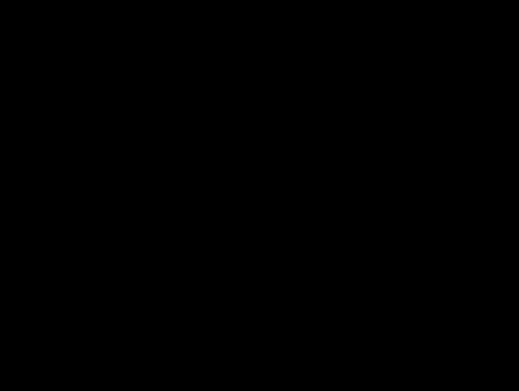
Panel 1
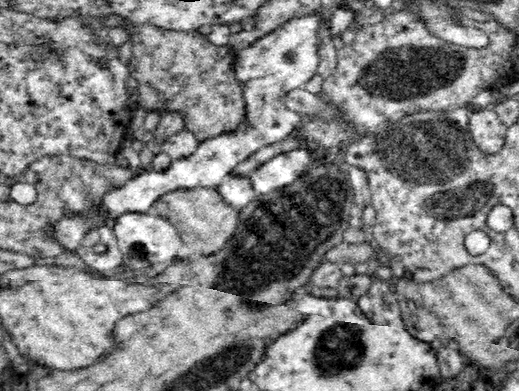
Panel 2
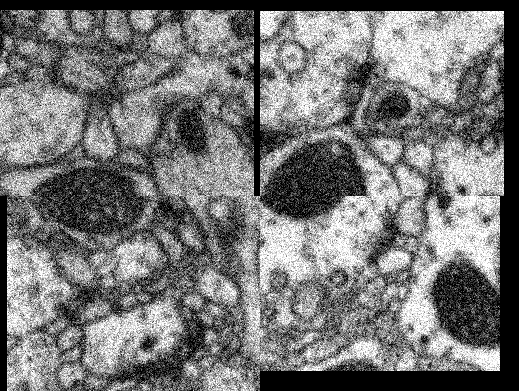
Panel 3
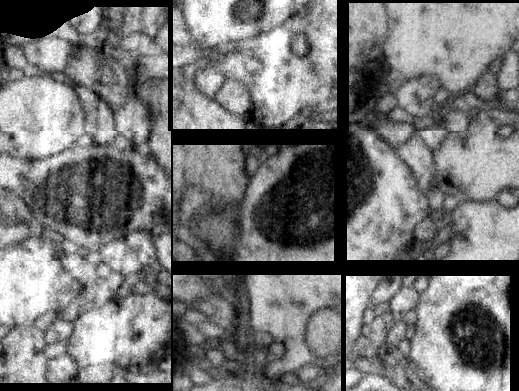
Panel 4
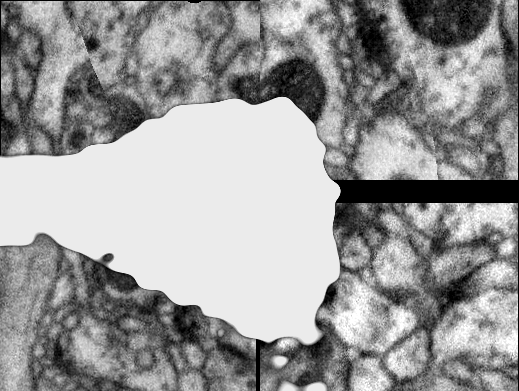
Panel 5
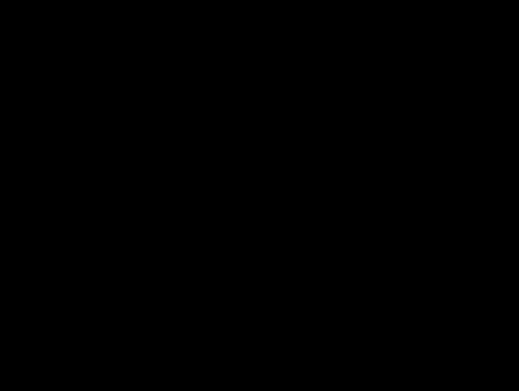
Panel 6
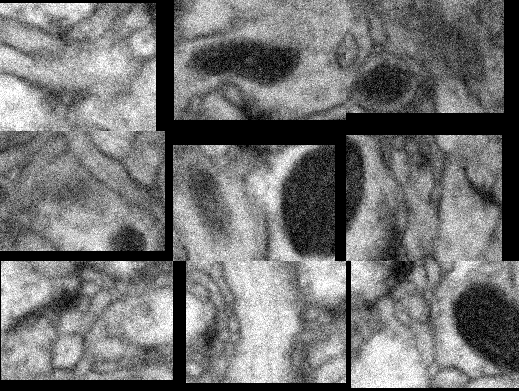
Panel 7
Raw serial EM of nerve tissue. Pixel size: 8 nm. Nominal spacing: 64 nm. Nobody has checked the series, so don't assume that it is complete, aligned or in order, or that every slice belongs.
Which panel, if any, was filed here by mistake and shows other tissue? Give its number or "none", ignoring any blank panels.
2

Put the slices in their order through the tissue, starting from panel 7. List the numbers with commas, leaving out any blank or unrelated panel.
7, 5, 3, 4

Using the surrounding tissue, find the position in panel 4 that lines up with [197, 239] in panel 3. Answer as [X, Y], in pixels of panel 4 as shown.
[178, 253]

